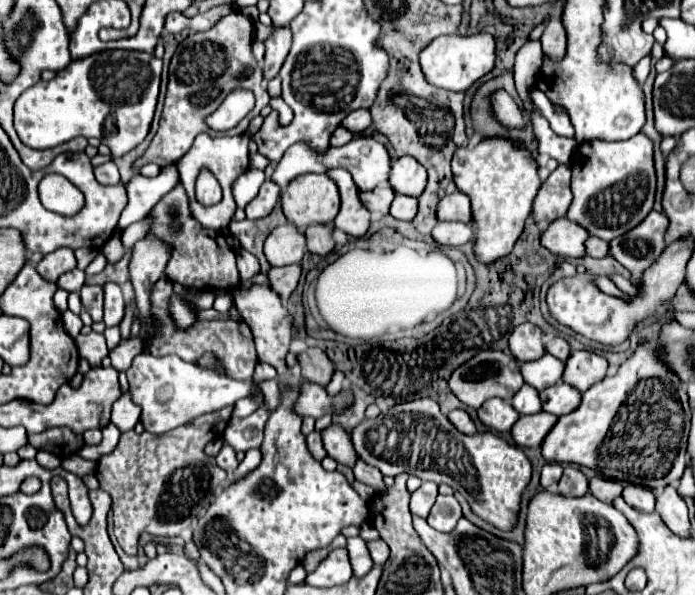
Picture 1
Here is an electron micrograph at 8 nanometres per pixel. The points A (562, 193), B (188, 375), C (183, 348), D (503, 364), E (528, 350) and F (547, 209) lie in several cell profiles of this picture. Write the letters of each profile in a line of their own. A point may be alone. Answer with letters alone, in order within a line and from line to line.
A F
B
C
D
E

